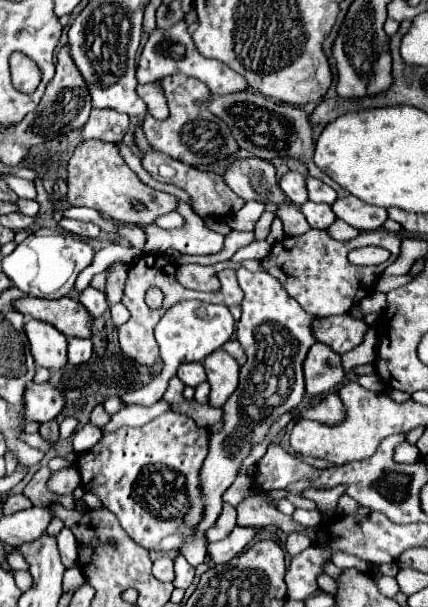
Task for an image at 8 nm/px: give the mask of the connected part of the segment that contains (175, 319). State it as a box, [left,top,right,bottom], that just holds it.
[122,301,234,405]

